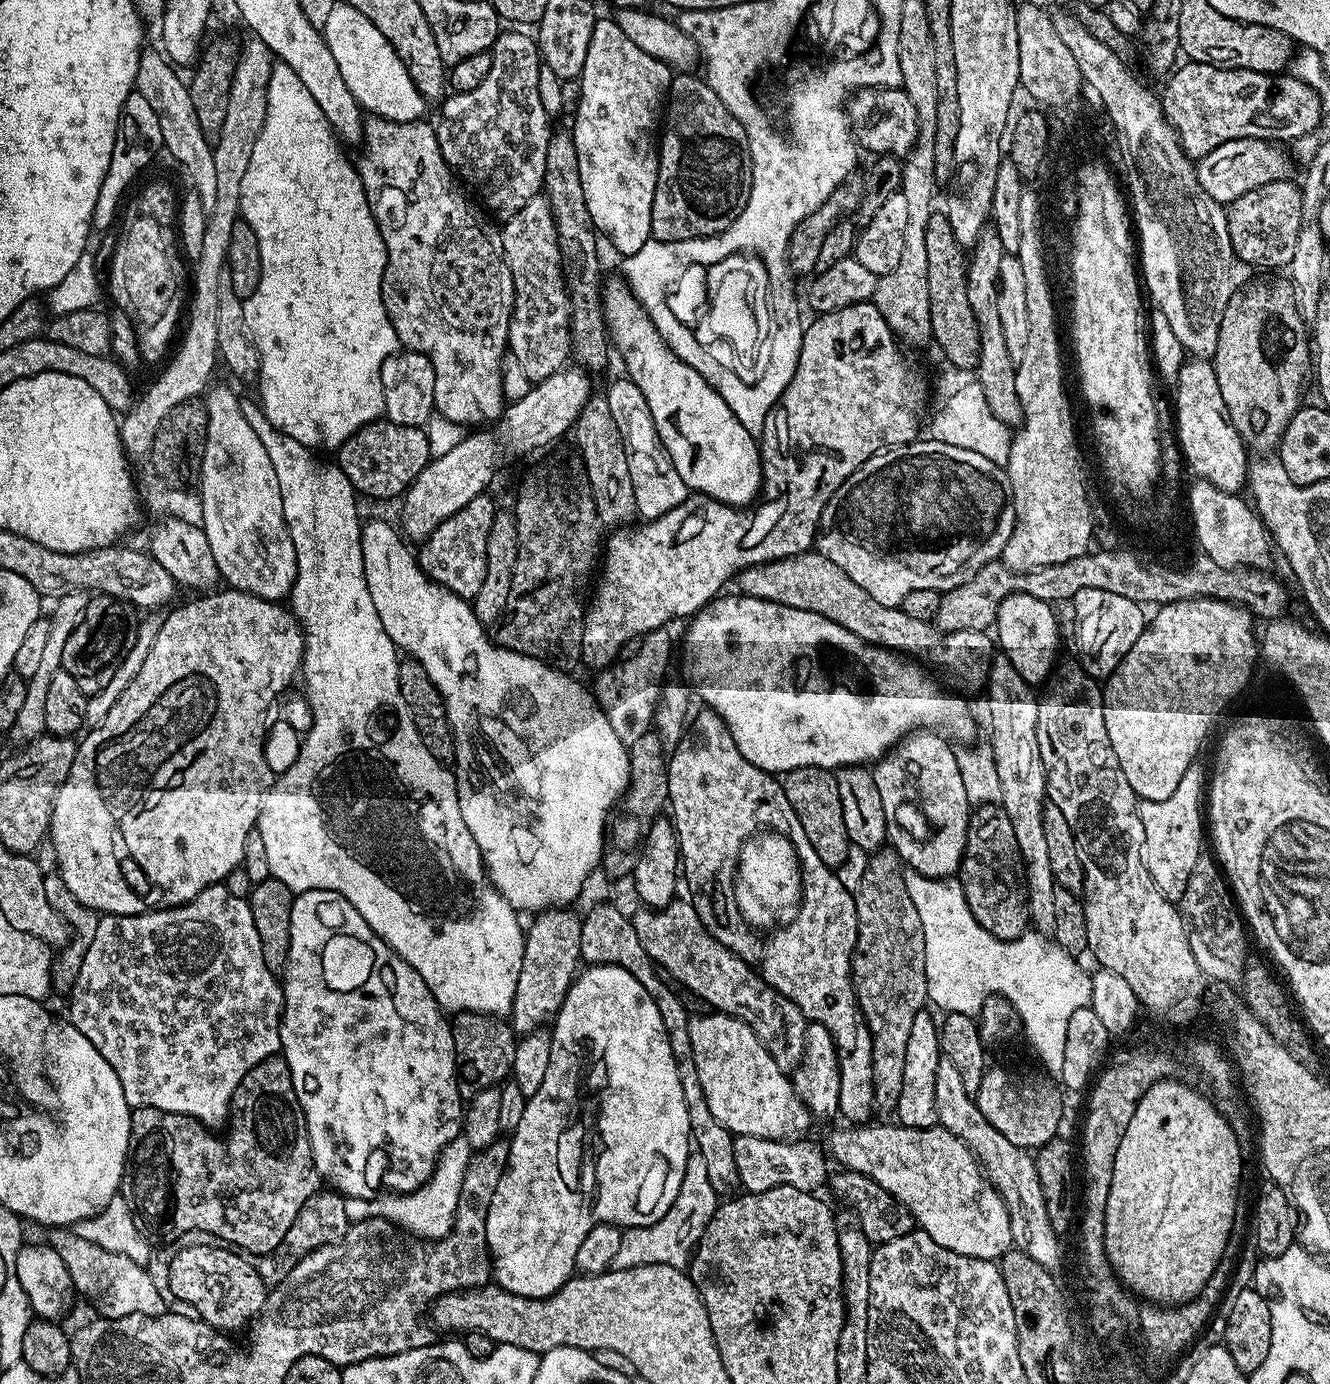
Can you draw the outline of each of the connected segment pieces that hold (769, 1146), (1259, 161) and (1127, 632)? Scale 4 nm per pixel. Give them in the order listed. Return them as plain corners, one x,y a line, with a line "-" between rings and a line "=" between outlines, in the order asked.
740,1135
734,1138
734,1162
738,1169
741,1187
752,1193
764,1193
775,1186
788,1185
798,1190
816,1192
827,1181
830,1168
827,1168
827,1155
812,1142
803,1140
772,1140
756,1138
753,1135
=
1235,139
1215,147
1197,161
1196,177
1204,192
1222,205
1229,205
1242,194
1268,182
1287,179
1290,160
1273,141
1264,139
=
1082,590
1072,599
1070,608
1076,611
1076,652
1080,655
1080,667
1093,678
1111,676
1130,646
1144,633
1145,609
1130,598
1122,598
1122,594
1110,594
1110,590

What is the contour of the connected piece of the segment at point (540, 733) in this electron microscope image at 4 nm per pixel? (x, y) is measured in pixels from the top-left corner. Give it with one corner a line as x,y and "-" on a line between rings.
365,519
363,521
360,529
360,549
366,586
370,590
370,598
374,598
377,604
378,618
382,618
382,626
386,634
395,642
401,653
416,660
422,666
422,670
430,674
430,682
434,682
434,686
442,694
448,721
452,727
452,737
456,743
454,775
458,790
458,806
462,810
462,822
466,822
470,834
474,834
474,842
478,842
480,847
487,879
492,887
502,894
502,898
510,902
510,906
520,914
525,914
524,912
539,914
547,912
549,908
563,908
571,905
578,900
586,876
595,868
601,867
610,813
619,805
624,793
628,791
630,782
628,748
619,741
618,735
613,733
614,729
610,726
608,717
605,716
603,709
597,707
596,697
589,695
587,691
580,692
580,684
572,677
572,674
559,667
553,667
551,663
541,664
538,658
509,648
502,648
493,643
489,633
488,636
484,633
487,632
485,625
481,624
476,616
473,605
462,597
455,596
449,588
429,580
414,552
404,548
405,541
401,533
397,529
396,532
384,520

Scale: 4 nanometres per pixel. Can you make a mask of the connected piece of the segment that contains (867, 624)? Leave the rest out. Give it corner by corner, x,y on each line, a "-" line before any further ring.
809,550
790,558
744,568
736,573
735,584
735,591
741,596
762,598
766,602
790,606
794,610
810,610
814,614
822,614
822,618
838,622
838,626
850,630
850,634
858,634
858,638
867,644
876,644
916,662
923,661
925,665
933,664
948,672
954,683
961,684
972,692
979,688
980,692
988,683
988,671
994,655
994,640
988,632
958,630
943,633
931,623
910,618
900,607
882,606
882,602
874,602
874,598
870,598
870,594
866,594
858,582
838,570
838,566
834,566
834,562
830,562
830,558
821,552

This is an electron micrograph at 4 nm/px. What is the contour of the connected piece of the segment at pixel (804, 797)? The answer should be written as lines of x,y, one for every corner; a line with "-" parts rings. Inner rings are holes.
795,768
783,773
782,783
786,802
794,806
794,814
798,814
802,830
806,830
806,838
810,838
810,846
814,846
828,868
834,870
842,866
849,843
846,822
842,822
842,798
838,798
835,775
827,768

